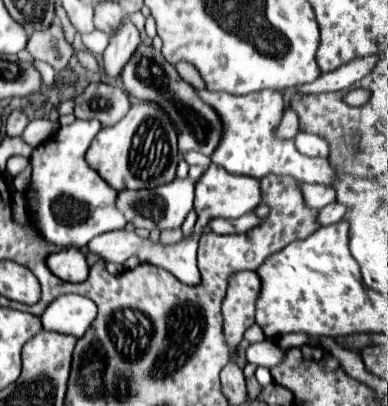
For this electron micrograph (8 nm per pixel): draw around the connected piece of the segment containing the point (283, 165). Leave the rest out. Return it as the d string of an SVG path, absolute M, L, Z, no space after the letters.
M263 89L251 95L237 97L223 91L199 91L199 97L209 103L223 121L223 139L211 155L213 163L225 167L229 173L255 179L263 179L265 175L289 175L301 183L319 183L327 187L335 185L335 171L325 157L301 155L291 139L277 139L275 127L279 125L285 109L283 95L279 91Z

